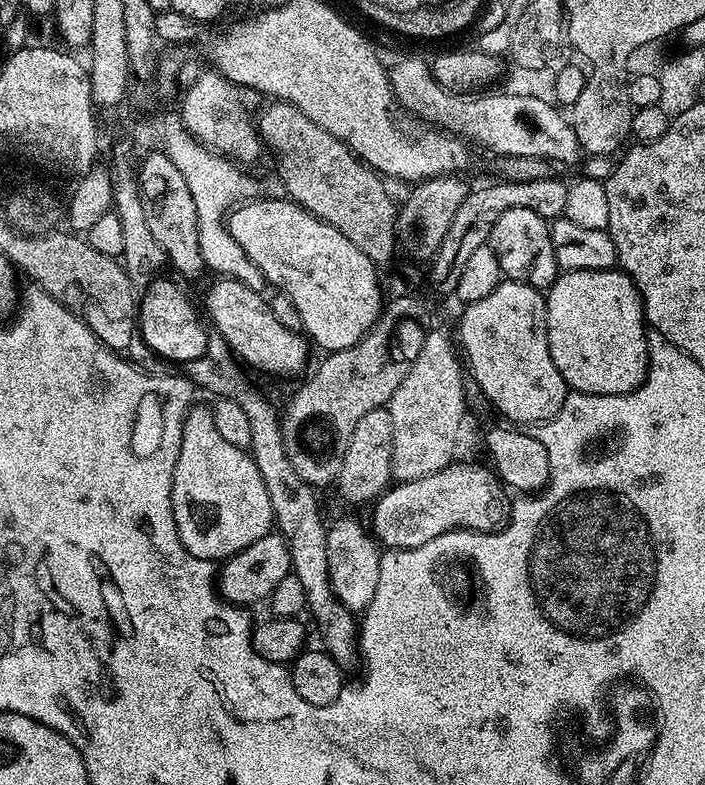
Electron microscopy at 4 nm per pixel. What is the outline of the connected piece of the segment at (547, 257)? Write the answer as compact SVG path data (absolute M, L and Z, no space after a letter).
M511 208L494 222L490 247L498 258L501 273L509 280L522 280L532 288L547 290L556 281L558 269L552 245L552 229L534 210Z

